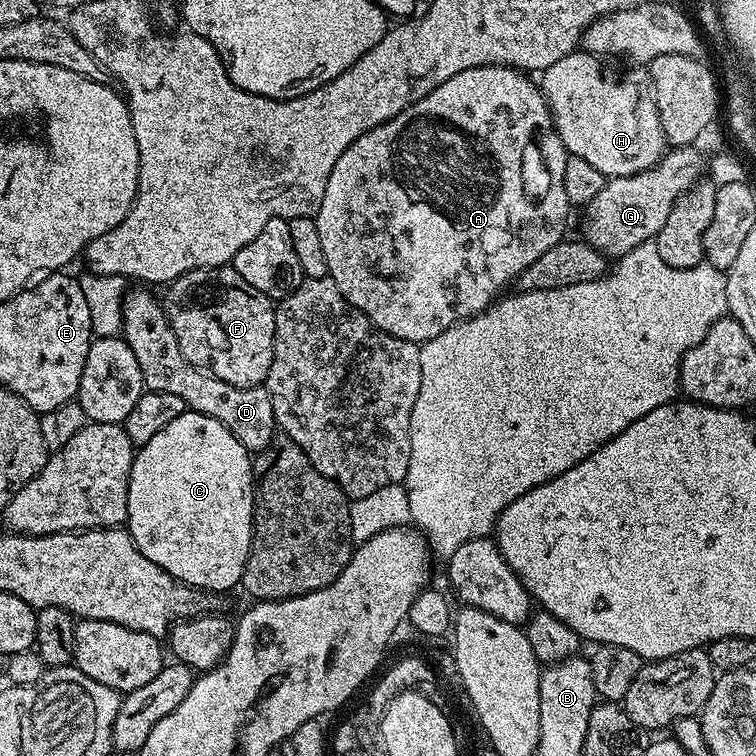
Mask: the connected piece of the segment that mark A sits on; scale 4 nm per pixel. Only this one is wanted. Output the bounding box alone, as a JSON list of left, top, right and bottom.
[314,64,570,345]

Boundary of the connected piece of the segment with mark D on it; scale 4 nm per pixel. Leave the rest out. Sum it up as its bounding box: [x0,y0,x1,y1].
[122,291,278,454]

